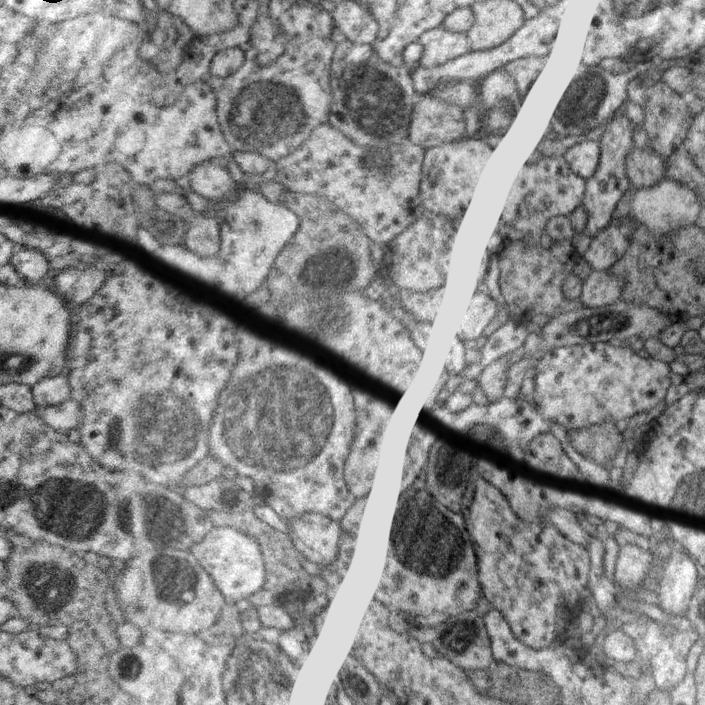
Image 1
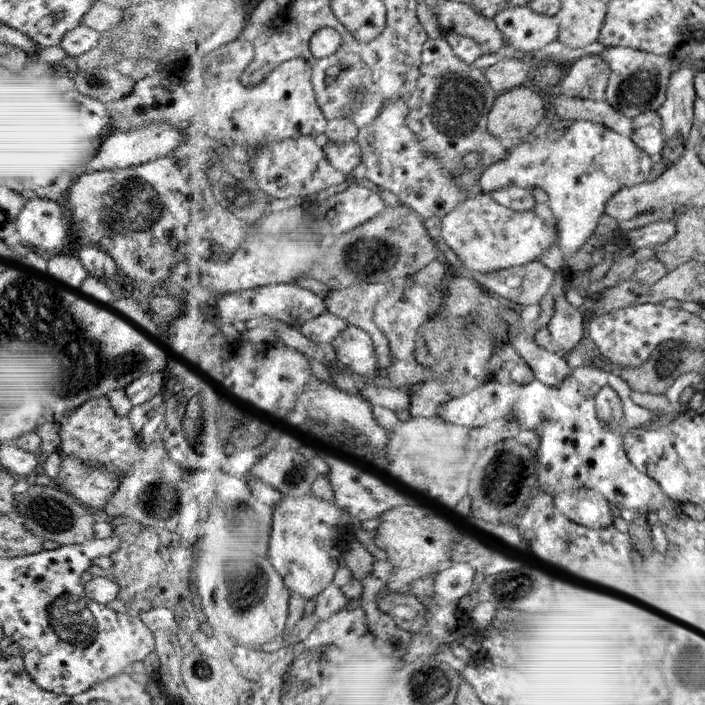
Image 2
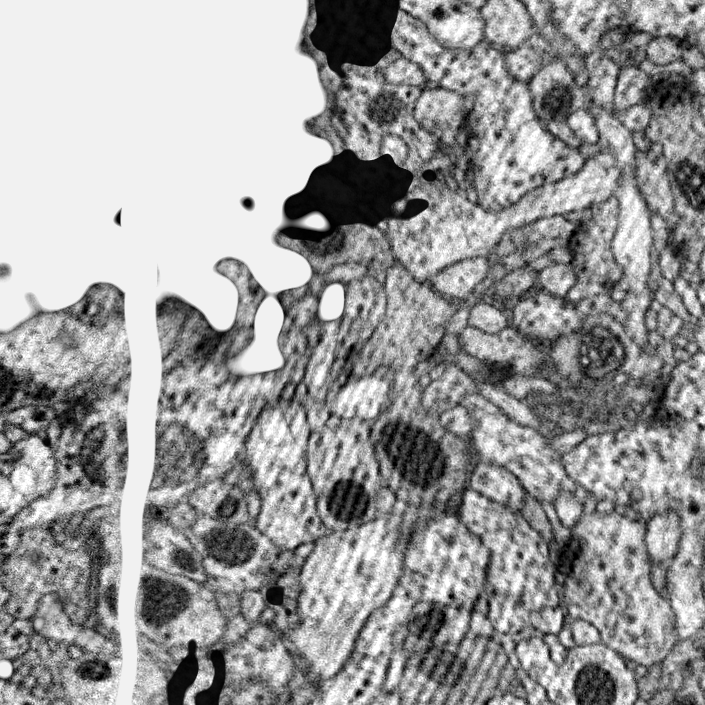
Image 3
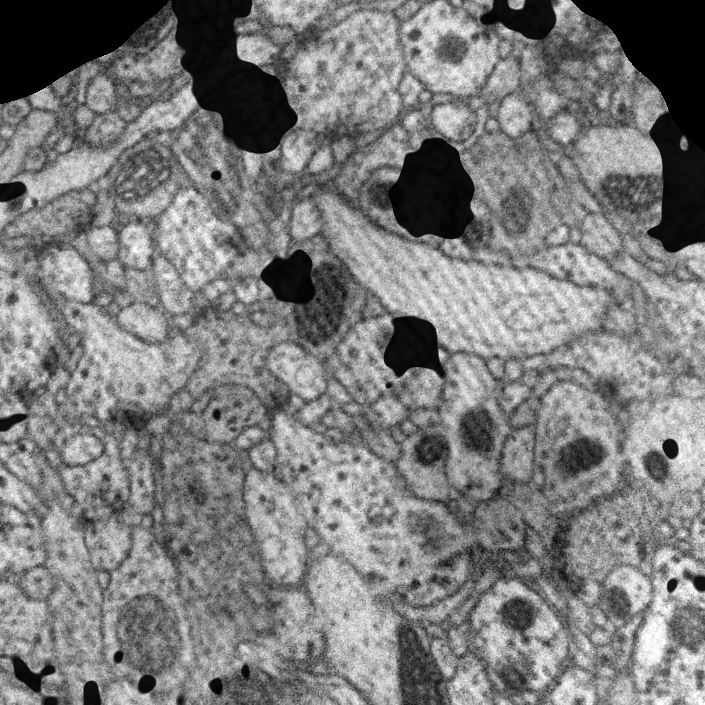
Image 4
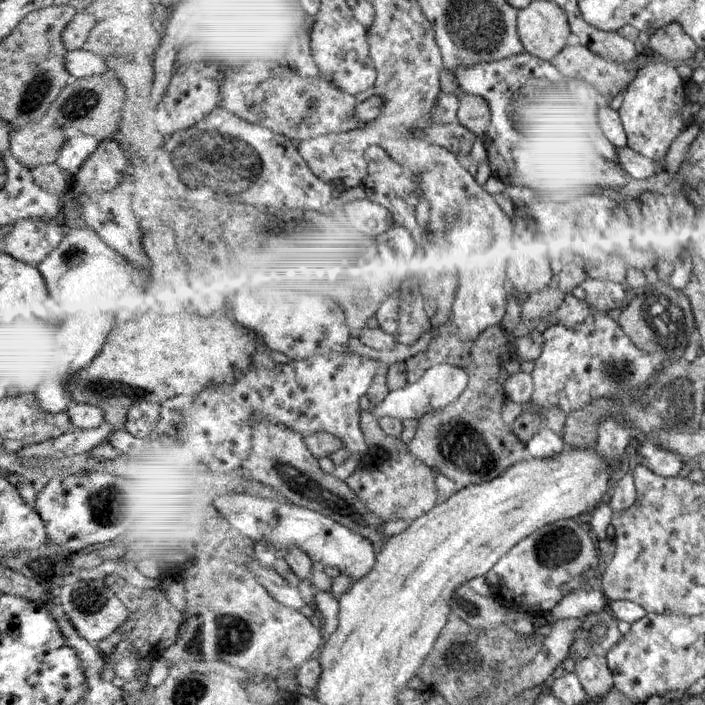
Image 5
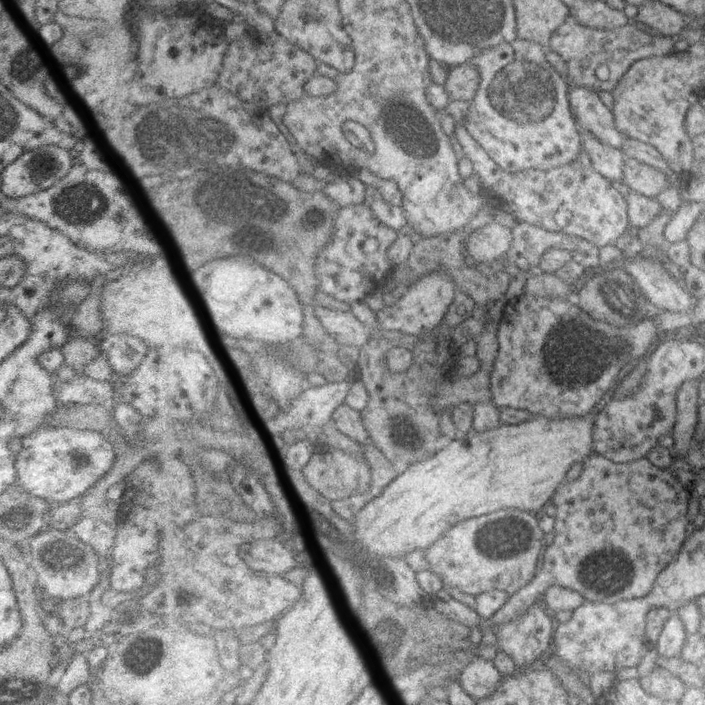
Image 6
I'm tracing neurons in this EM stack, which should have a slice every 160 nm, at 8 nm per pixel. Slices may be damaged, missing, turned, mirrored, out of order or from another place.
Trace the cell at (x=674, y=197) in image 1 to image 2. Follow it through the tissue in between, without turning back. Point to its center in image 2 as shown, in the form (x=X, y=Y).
(x=689, y=182)

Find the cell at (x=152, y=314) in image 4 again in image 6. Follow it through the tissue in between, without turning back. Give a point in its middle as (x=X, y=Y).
(x=490, y=245)

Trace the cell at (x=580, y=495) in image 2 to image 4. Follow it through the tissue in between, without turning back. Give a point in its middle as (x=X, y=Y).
(x=305, y=221)

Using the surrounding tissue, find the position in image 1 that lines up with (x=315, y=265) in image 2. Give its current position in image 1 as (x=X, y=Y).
(x=244, y=286)

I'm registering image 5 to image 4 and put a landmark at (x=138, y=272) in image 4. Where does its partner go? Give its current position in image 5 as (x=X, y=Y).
(x=572, y=290)

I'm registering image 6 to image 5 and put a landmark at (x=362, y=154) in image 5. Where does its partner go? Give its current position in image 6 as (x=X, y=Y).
(x=340, y=128)

